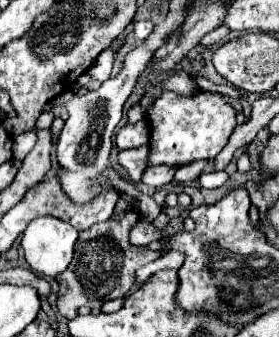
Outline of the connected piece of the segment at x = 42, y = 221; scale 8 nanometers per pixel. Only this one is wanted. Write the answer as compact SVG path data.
M54 216L34 218L22 234L22 248L32 272L58 276L72 260L78 230Z

